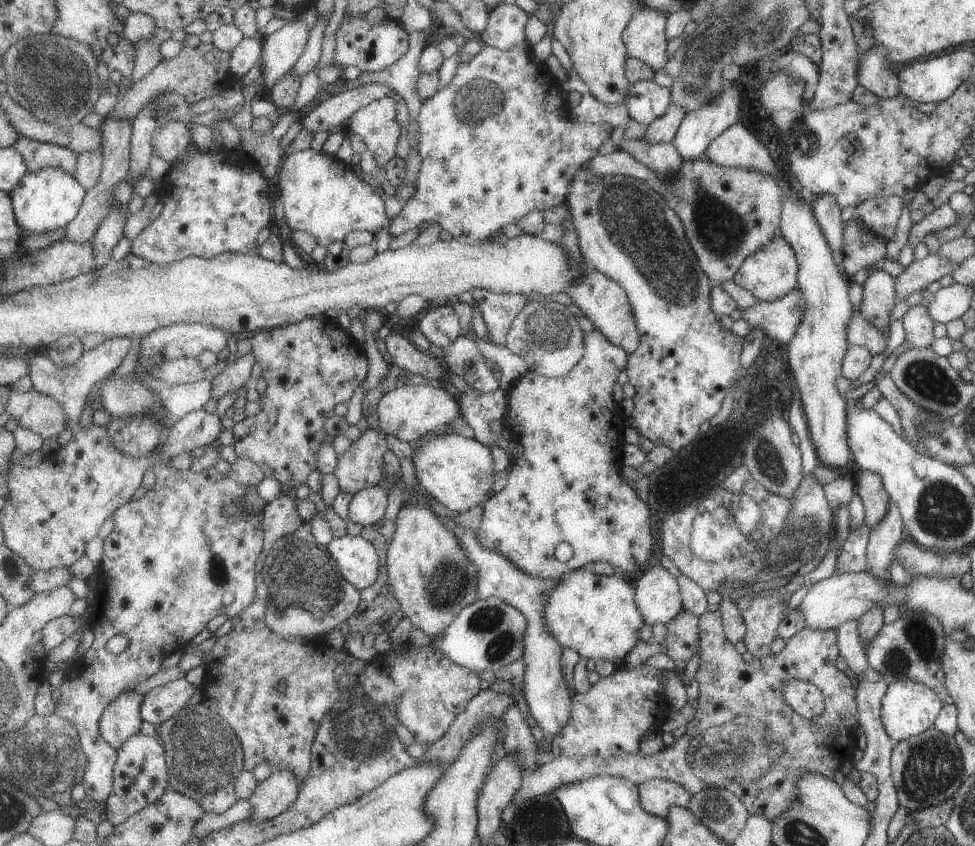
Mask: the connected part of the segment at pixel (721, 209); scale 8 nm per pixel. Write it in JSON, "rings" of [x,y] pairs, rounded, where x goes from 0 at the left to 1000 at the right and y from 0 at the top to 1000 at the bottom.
{"rings":[[[634,177],[627,182],[612,182],[595,199],[602,199],[610,208],[653,210],[676,227],[698,260],[706,286],[726,331],[732,336],[748,332],[768,300],[775,299],[781,291],[792,285],[795,272],[800,267],[803,227],[797,212],[774,201],[744,199],[719,187],[701,189],[699,193],[698,206],[688,213],[670,206],[665,197]]]}

